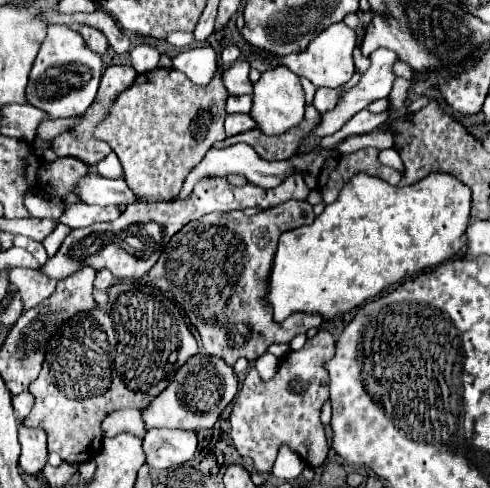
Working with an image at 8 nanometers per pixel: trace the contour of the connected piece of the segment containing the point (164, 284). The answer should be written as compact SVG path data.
M289 200L282 206L262 210L254 216L246 216L242 210L232 210L226 214L224 212L206 214L186 224L180 232L174 234L174 238L164 248L160 260L148 272L148 276L162 292L170 292L176 298L176 302L184 308L186 316L190 318L190 324L198 330L202 338L202 348L208 356L218 356L226 360L226 364L234 364L238 358L256 362L268 350L270 344L290 342L298 334L306 334L310 328L316 328L322 324L322 316L318 314L312 314L312 316L294 314L282 324L278 324L272 320L270 306L262 300L280 232L310 225L315 218L312 205L300 200Z

